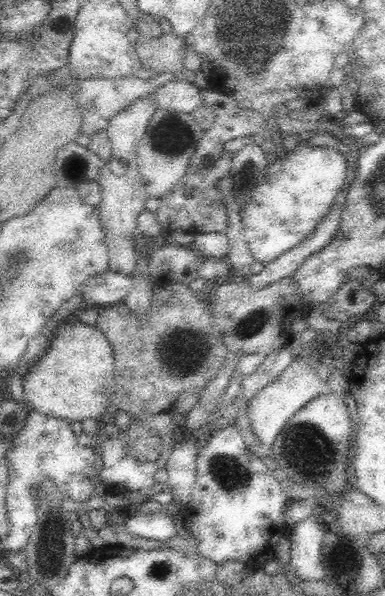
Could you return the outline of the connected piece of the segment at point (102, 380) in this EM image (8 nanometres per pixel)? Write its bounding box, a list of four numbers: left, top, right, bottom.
[23,316,115,422]

